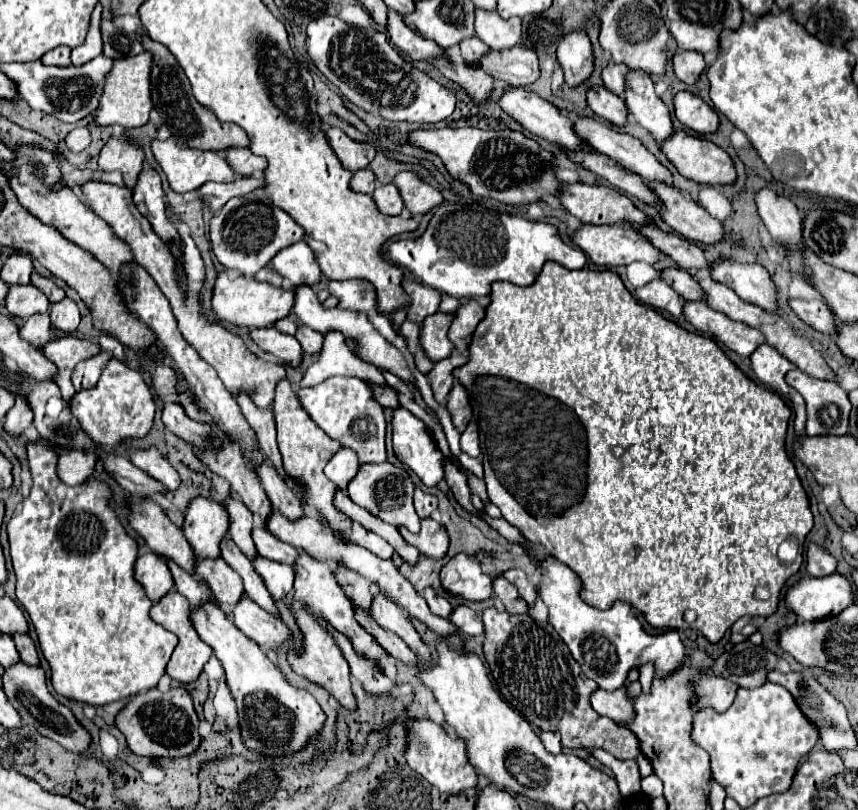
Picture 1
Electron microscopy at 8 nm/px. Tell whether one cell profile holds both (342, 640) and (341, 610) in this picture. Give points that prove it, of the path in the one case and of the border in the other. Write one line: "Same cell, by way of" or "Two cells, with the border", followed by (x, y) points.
Two cells, with the border (326, 626), (331, 624), (337, 631), (350, 637), (353, 647), (358, 654), (364, 654), (365, 657), (374, 658), (375, 661), (379, 662)

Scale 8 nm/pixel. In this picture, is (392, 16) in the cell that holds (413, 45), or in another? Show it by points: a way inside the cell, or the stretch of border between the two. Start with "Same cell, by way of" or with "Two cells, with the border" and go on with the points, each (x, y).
Same cell, by way of (398, 40)

